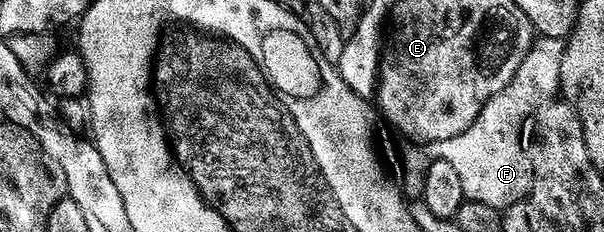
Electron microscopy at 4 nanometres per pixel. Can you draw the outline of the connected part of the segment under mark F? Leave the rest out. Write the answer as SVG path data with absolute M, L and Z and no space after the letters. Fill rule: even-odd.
M536 36L513 79L509 79L509 83L501 87L497 95L488 99L477 119L473 119L465 131L453 135L453 139L433 141L426 146L431 161L444 161L457 170L466 200L507 211L510 205L517 204L522 197L524 200L530 194L531 164L527 152L523 150L523 126L543 105L556 100L560 92L564 44L562 37Z

